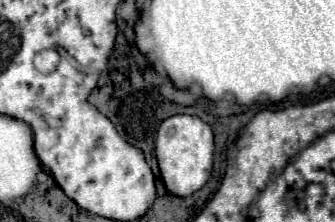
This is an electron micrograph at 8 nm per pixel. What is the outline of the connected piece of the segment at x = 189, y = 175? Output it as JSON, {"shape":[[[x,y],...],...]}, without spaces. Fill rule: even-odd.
{"shape":[[[172,115],[162,121],[156,135],[156,159],[166,189],[178,197],[188,197],[202,189],[212,173],[214,135],[208,123],[192,115]]]}

